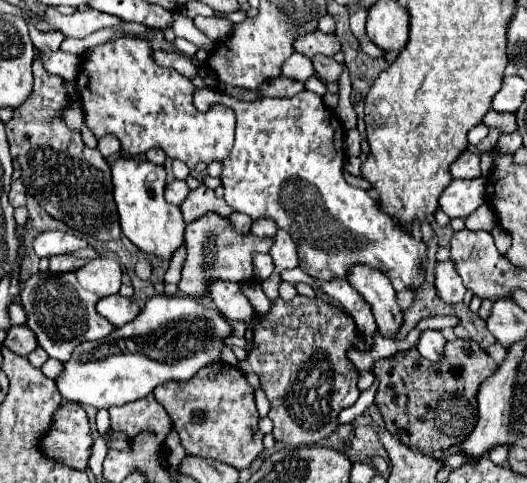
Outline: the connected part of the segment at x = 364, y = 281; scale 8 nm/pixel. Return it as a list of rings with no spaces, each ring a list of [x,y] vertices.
[[[353,264],[347,272],[347,282],[371,304],[381,336],[393,338],[403,322],[403,314],[387,274],[367,264]]]

